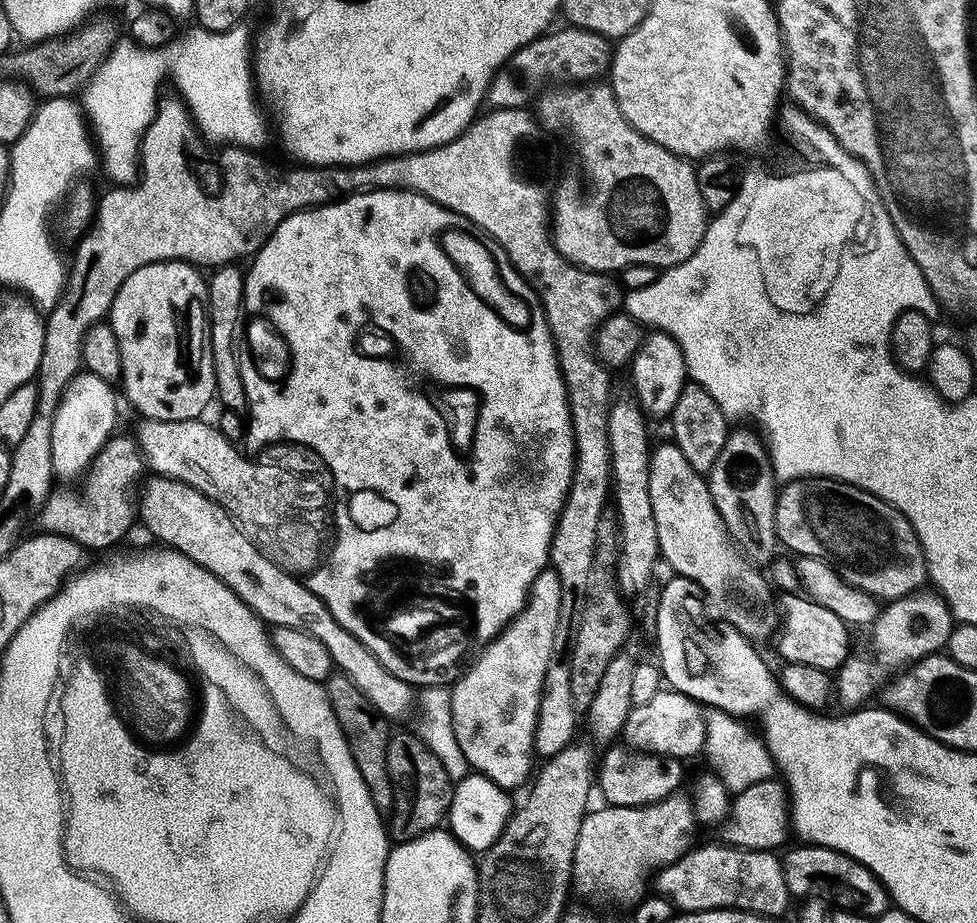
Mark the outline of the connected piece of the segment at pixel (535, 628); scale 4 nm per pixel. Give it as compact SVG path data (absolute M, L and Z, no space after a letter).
M545 566L534 578L523 610L494 640L483 645L467 672L450 688L454 738L466 754L469 769L505 790L523 789L534 772L536 715L550 650L554 650L558 610L562 610L562 582L558 582L556 571Z

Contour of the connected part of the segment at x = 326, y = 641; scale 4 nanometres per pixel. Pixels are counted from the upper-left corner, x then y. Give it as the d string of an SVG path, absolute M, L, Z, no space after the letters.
M153 475L151 477L152 480L145 479L142 484L142 489L144 488L144 493L139 493L138 496L138 516L142 521L145 520L148 523L148 528L153 532L154 535L157 536L160 540L165 540L165 545L171 546L175 551L181 552L187 560L192 560L199 566L200 568L205 568L210 574L214 574L214 578L218 578L221 580L224 585L230 589L236 595L241 602L243 602L250 611L253 612L255 616L260 617L261 620L264 621L265 625L275 626L277 628L281 628L282 626L290 626L294 630L302 630L306 634L310 634L314 638L318 638L318 642L322 642L322 646L326 646L326 650L330 654L330 658L332 659L333 665L338 669L338 672L342 675L345 675L346 678L350 680L369 699L369 701L381 712L384 717L387 717L389 721L396 722L396 720L400 720L404 715L407 714L408 711L413 711L414 708L414 688L413 685L410 685L404 681L404 678L394 678L394 674L390 674L390 670L386 670L386 666L382 666L382 662L378 662L378 658L374 658L374 654L370 654L370 650L366 650L366 646L362 643L358 638L354 638L354 634L350 634L342 625L339 624L338 621L334 618L334 614L330 614L330 610L327 606L324 605L324 599L318 595L316 591L314 591L311 587L308 588L304 585L305 581L303 579L291 576L289 572L284 572L281 568L271 560L266 553L261 552L256 541L252 539L251 536L248 535L247 532L244 531L243 528L236 522L233 517L229 516L228 512L224 507L220 504L216 504L211 500L207 494L204 492L200 492L196 488L191 488L189 484L184 484L180 480L172 480L169 476L157 476Z

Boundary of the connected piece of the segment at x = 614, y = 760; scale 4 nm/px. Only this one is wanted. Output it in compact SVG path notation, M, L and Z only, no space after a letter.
M629 746L607 749L604 761L598 764L598 792L605 796L608 804L618 806L642 806L665 800L673 795L684 780L685 766L673 756L656 755L651 751L637 751Z

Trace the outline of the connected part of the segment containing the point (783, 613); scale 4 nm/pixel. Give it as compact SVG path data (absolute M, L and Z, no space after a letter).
M803 594L779 597L778 600L778 636L780 632L781 661L801 663L817 667L818 670L832 674L844 664L850 655L848 649L849 625L845 624L834 610L818 606L818 602Z

